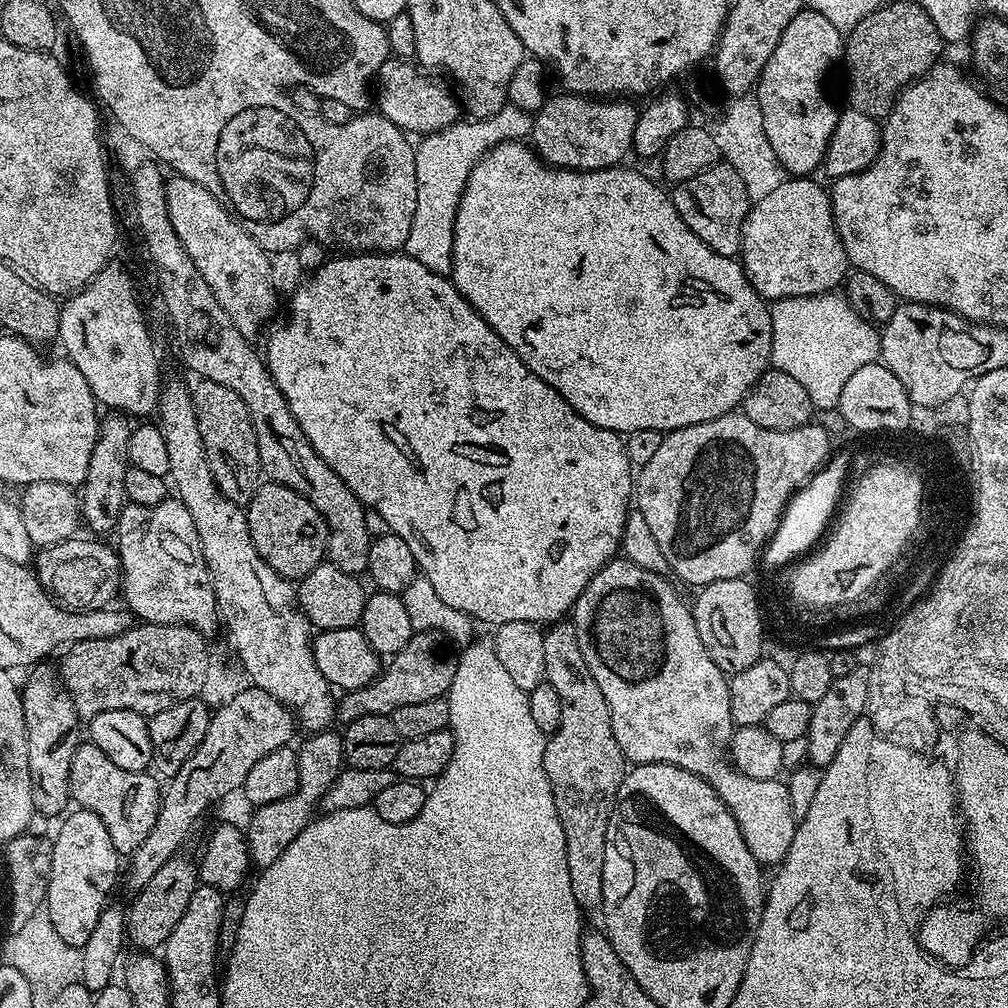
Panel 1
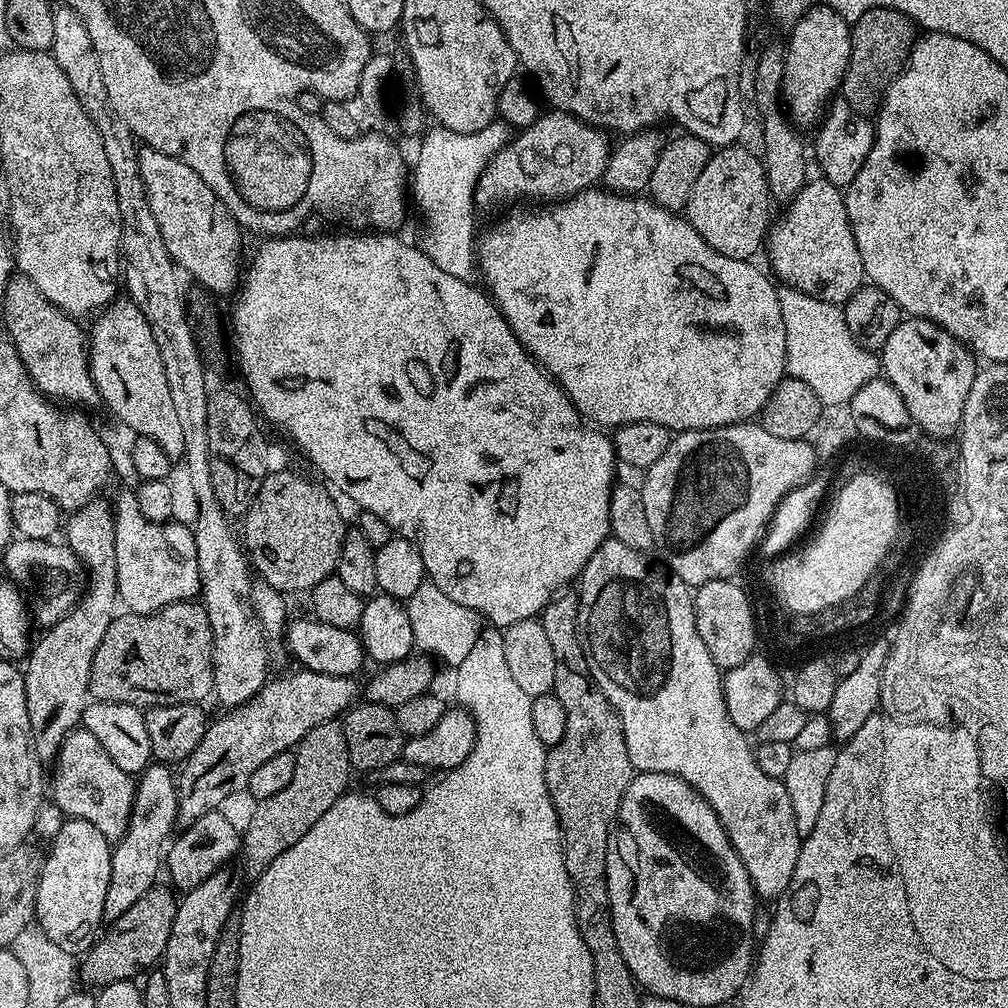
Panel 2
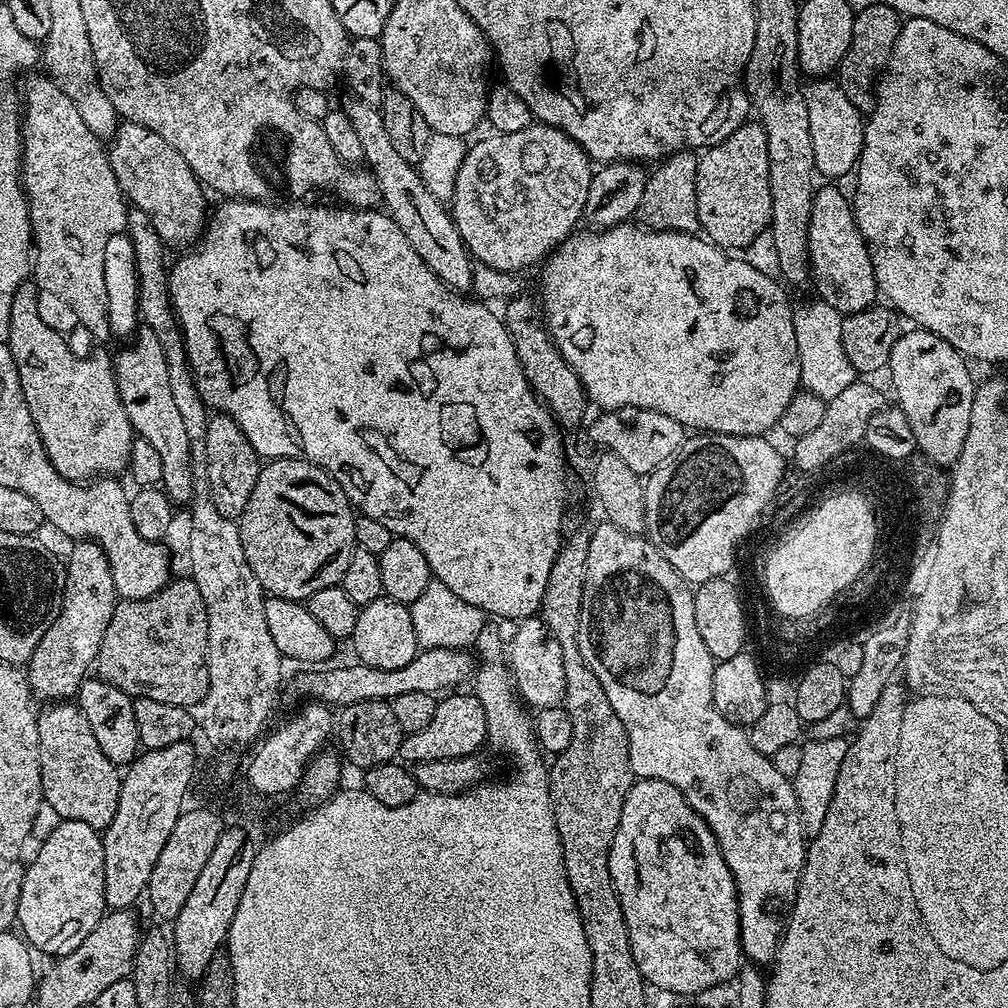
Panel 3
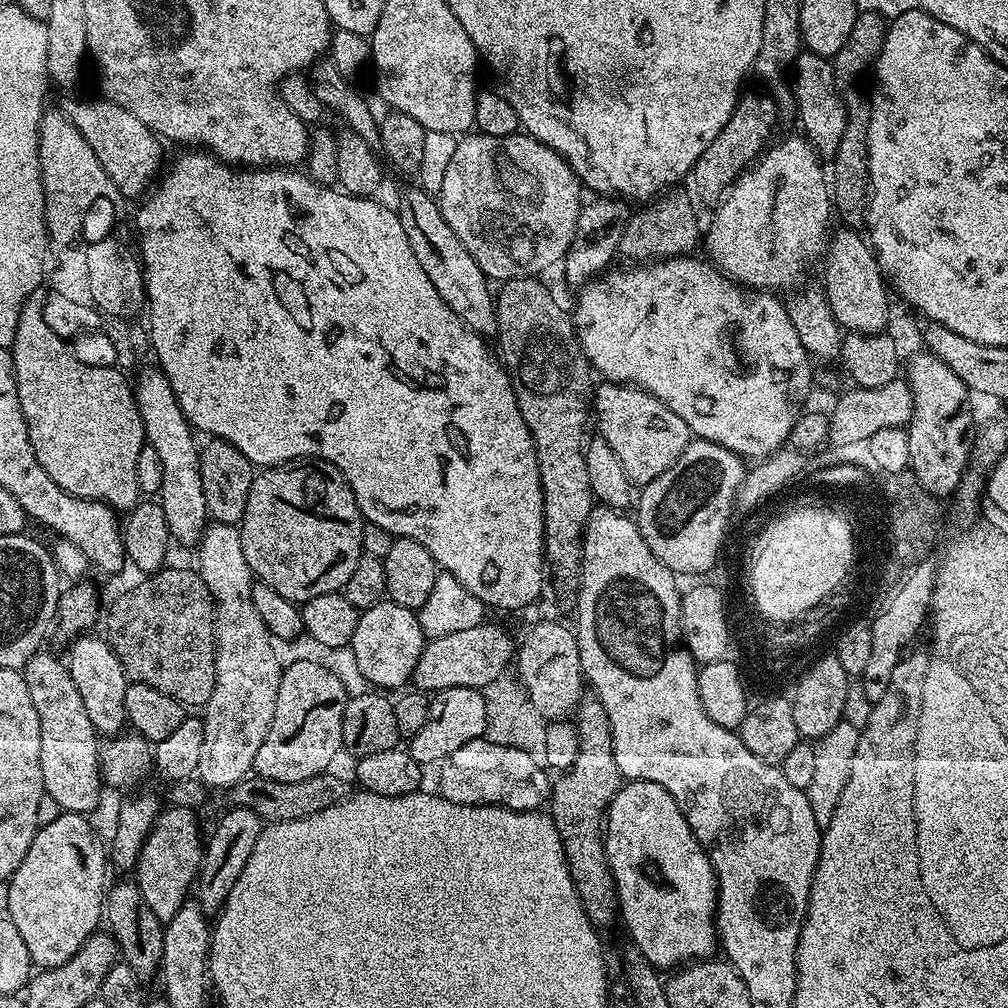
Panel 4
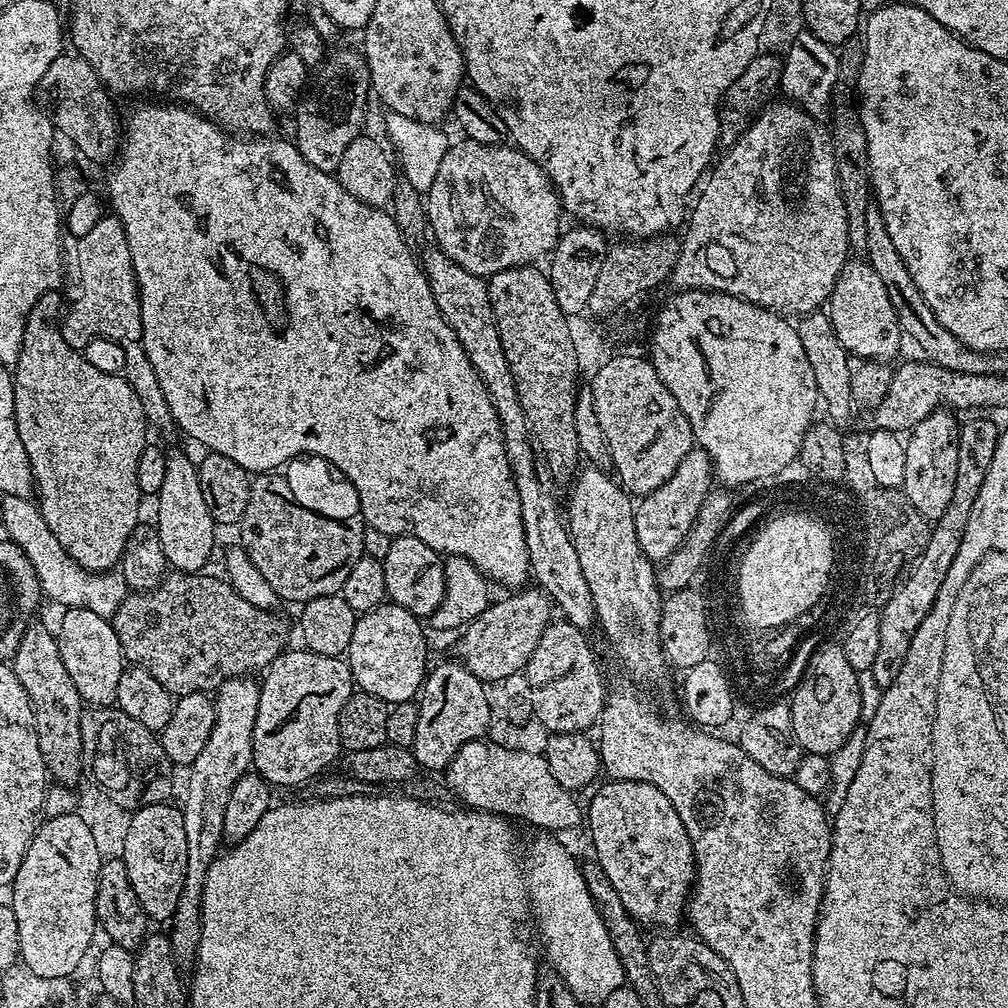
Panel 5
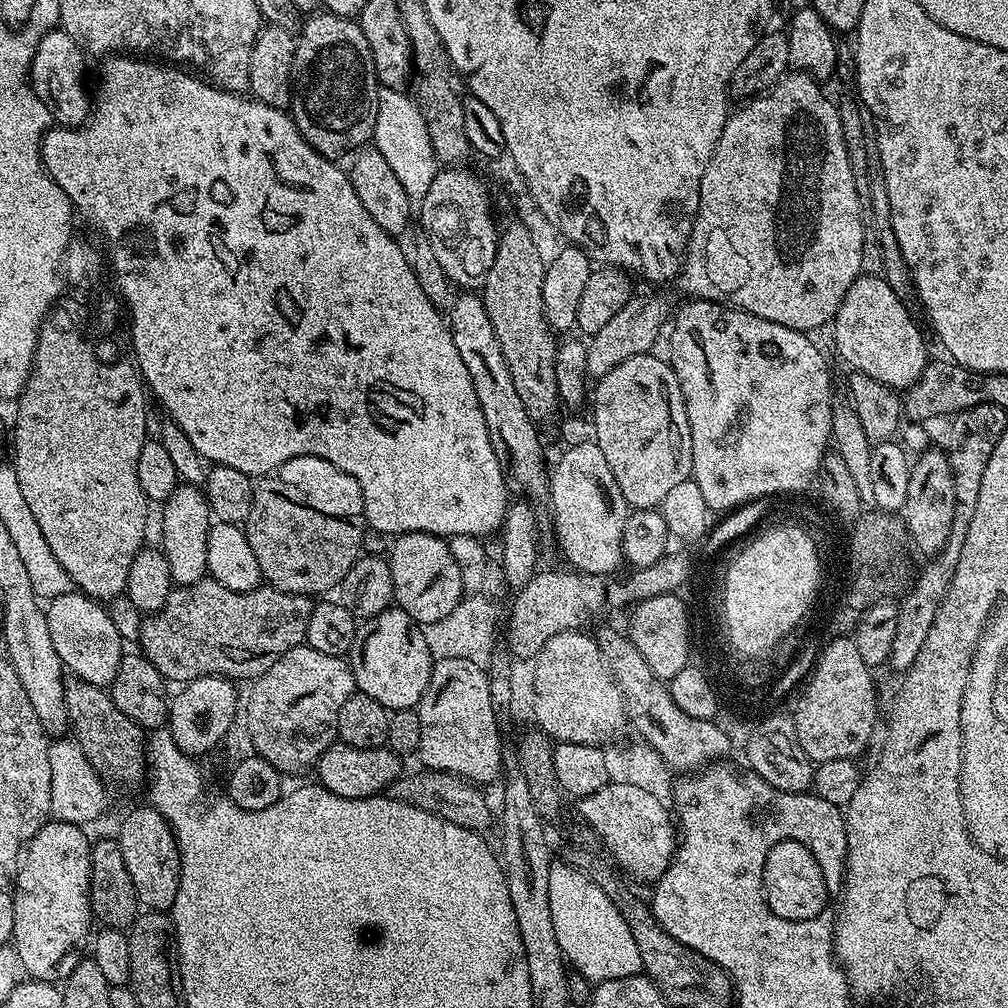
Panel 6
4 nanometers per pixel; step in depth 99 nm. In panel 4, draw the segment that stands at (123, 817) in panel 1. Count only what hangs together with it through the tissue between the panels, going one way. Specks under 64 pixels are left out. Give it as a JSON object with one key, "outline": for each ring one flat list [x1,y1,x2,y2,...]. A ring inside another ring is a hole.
{"outline":[[41,650,24,663,22,675,30,690,30,702,34,702,34,710,38,710,42,782,46,795,54,798,63,811,92,814,102,789,101,745,98,743,96,727,86,714,82,694,78,694,78,686,74,686,74,678,68,672,67,663,61,657,59,660,47,650]]}

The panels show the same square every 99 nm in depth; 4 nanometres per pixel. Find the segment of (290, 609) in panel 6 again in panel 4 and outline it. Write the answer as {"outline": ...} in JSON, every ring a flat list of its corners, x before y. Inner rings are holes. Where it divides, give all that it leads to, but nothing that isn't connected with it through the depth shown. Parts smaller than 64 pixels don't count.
{"outline":[[165,566,158,572,143,577,141,584,128,588,112,605,107,605,108,645,114,650,118,662,124,667,129,681,154,686,162,694,170,694,179,704,203,706,214,690,214,666,216,665,216,625,212,595,202,582,199,571]]}

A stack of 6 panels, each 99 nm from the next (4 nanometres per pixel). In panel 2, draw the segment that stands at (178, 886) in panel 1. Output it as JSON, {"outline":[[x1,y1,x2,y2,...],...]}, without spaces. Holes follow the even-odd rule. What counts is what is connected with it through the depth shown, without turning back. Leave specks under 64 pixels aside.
{"outline":[[153,886,146,890,146,894,142,894,142,898,138,898,138,902,122,914,122,918,111,921,108,929,103,929,104,937,102,932,99,939,83,953,84,964,82,960,78,972,81,977,84,975,86,983,103,986,119,980,132,980,139,972,147,973,155,965,152,963,163,957,170,930,174,926,178,896,171,887,160,887]]}

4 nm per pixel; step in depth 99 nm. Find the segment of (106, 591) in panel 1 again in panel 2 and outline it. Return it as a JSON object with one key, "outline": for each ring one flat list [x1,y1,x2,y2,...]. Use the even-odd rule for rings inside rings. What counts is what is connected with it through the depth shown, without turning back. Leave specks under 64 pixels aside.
{"outline":[[13,539,7,548,3,549,4,568,9,580,20,589,28,606,31,619,41,624,41,629,47,630,57,624,61,618,75,606,78,596,72,593,82,584,82,565,67,543,55,544,55,539,25,540]]}

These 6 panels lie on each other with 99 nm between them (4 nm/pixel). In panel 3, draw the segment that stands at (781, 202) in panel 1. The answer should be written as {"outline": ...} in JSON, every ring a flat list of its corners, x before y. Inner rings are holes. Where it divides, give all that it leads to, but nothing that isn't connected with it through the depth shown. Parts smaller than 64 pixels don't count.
{"outline":[[828,182,825,183,825,188,822,186,817,187,815,189,815,193,812,198,812,215,811,220,809,222,808,228,808,262,810,265,810,284,816,287,815,294,821,301,828,303,830,306,834,308,834,310,847,314,849,312,861,312,862,310,866,310,867,308,871,308,873,304,877,303,878,300,878,289,876,286,876,279,874,278,874,266,872,265,872,259,870,258,870,250,866,246,866,242,862,238,862,234,858,230,858,222,854,218,854,214,852,213,852,201,846,195,844,196,844,192,837,186,835,183]]}

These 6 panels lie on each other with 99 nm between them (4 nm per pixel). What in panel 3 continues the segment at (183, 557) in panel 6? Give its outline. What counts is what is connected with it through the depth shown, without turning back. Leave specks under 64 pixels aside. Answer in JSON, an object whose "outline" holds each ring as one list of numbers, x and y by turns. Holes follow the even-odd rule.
{"outline":[[147,326,136,332,131,342,125,343,120,353,115,353,112,368,116,371,116,385,122,398,122,406,126,406,126,418,130,418,132,431,137,437,150,446,154,446,157,454,162,457,162,487,173,502,191,501,192,499,192,443,186,434,184,423,178,415,178,405,170,395,170,374,166,366,166,354,162,354,162,342,158,342,158,334]]}

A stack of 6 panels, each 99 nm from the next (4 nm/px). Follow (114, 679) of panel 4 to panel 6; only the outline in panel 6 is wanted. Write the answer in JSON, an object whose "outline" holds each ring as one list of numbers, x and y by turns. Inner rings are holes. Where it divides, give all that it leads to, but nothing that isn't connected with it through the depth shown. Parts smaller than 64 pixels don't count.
{"outline":[[73,590,47,601,46,615,50,642,54,642,54,650,58,650,58,658,65,669,86,683,111,685,120,665,120,657,126,652,125,641,120,639,111,611,103,603,90,600,83,592]]}

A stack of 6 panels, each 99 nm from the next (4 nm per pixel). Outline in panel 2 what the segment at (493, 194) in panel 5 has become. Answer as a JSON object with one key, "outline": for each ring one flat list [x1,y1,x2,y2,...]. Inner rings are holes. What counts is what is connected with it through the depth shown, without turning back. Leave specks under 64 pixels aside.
{"outline":[[548,110,541,114,532,125,523,129,519,134,513,135,509,143,486,166,484,173,476,183,476,207,492,208,503,200,520,200,523,196,529,196,532,202,559,202,570,196,578,196,589,191,592,183,603,177,608,157,610,155,609,137,601,129,569,112]]}

